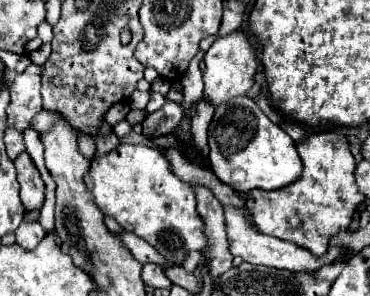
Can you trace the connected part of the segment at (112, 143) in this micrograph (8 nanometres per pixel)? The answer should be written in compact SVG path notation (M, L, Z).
M112 134L110 138L98 138L98 140L96 140L96 156L106 156L106 154L112 152L118 144L120 144L120 140L116 138L116 134Z

